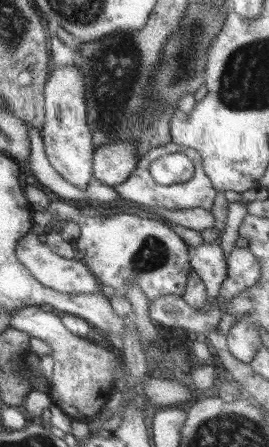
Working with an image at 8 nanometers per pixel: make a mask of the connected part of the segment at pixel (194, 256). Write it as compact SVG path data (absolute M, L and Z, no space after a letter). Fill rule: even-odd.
M219 240L211 244L189 245L189 258L193 270L203 279L206 291L211 300L221 299L220 288L223 280L227 278L228 262L221 249Z

